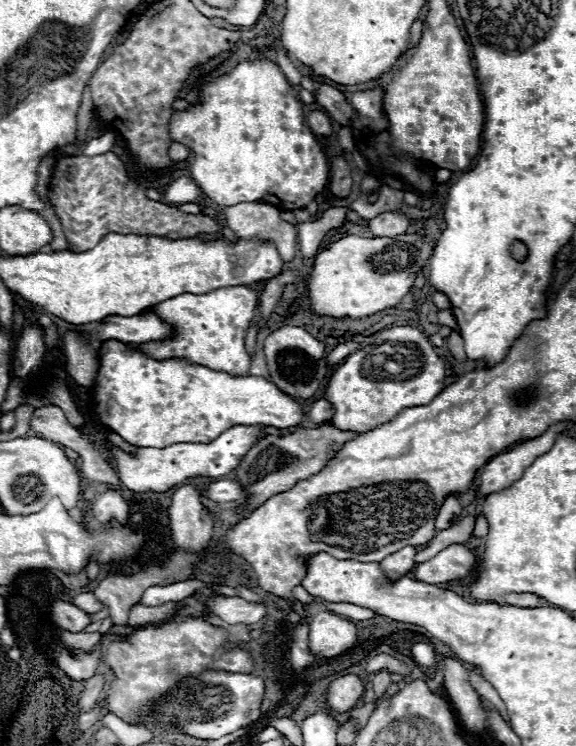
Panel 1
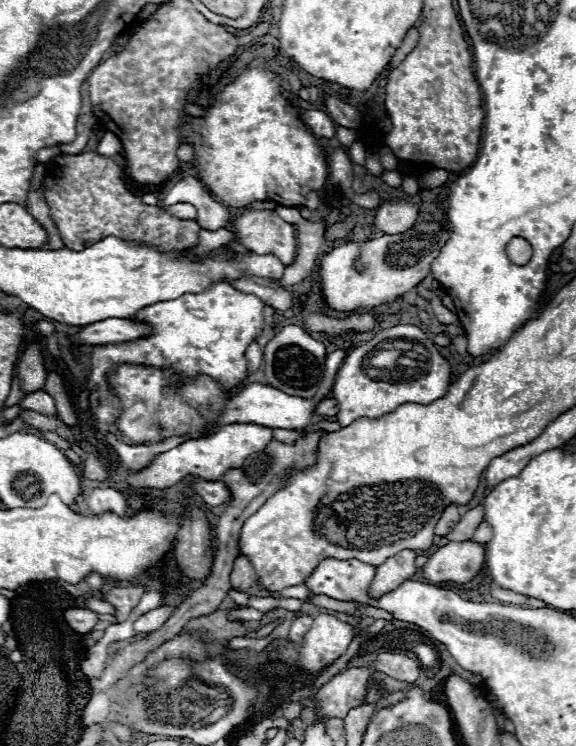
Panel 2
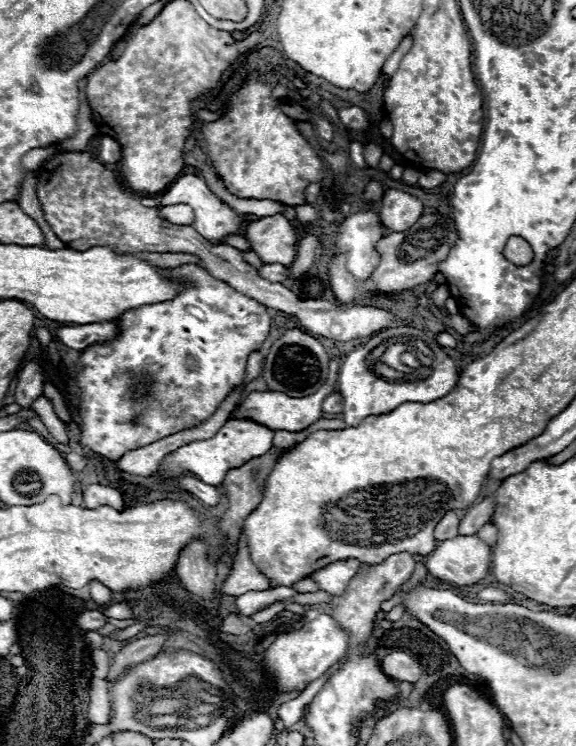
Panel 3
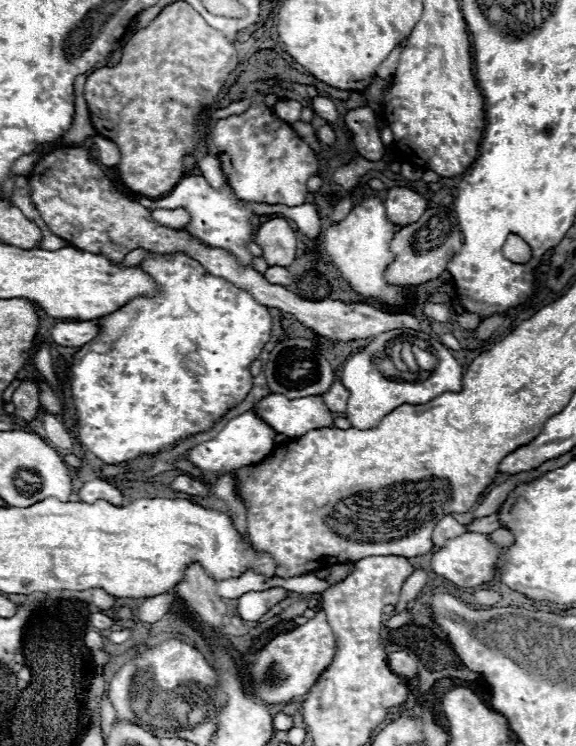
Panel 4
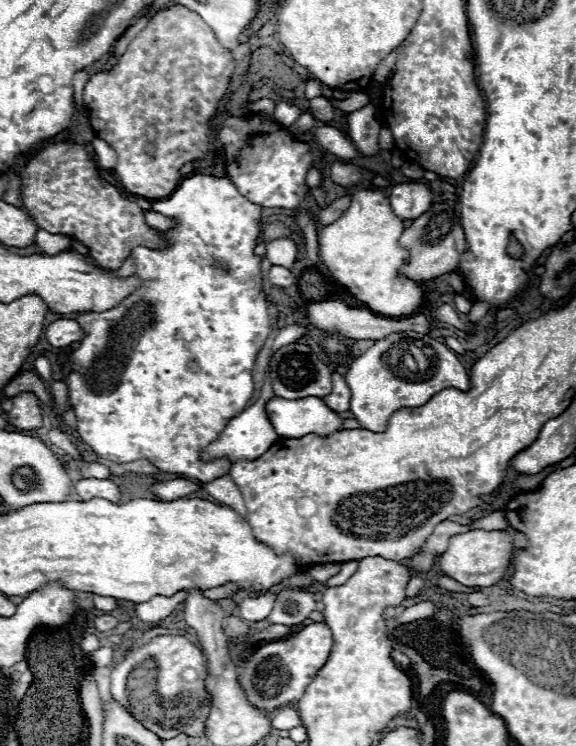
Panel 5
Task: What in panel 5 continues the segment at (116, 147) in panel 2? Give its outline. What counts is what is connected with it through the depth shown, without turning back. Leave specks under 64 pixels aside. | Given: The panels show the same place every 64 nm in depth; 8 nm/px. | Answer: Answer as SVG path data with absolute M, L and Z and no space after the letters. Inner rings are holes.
M92 138L92 146L94 146L94 150L96 150L98 164L100 164L102 168L112 170L112 168L116 166L116 162L118 162L116 150L112 150L112 146L108 146L108 142L104 142L104 140L100 140L100 138Z

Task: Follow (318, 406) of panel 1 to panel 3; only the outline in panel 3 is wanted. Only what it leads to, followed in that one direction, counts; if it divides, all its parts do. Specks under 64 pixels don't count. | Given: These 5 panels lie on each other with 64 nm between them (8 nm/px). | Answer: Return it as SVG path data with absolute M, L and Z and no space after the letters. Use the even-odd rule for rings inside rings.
M334 392L334 394L330 394L328 398L324 398L322 410L324 410L326 414L340 414L340 412L342 412L342 396L340 396L338 392Z

